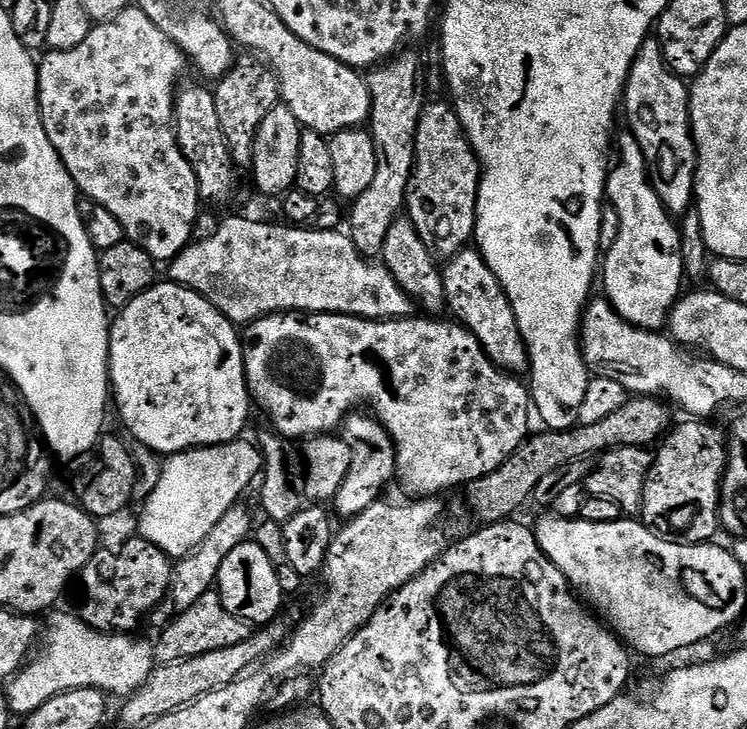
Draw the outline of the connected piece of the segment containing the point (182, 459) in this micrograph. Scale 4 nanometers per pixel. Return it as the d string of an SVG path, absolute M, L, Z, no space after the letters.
M241 438L229 444L189 448L187 452L169 455L160 469L158 486L143 501L139 535L170 558L183 558L195 552L212 535L217 522L237 507L236 499L251 486L252 479L254 484L261 475L260 449L246 441Z

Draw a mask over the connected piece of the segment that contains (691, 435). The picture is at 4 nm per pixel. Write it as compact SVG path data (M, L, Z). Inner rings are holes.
M688 418L685 421L685 424L677 423L663 437L659 445L660 453L655 453L644 487L642 520L665 538L679 537L679 532L686 531L693 523L691 539L712 542L717 539L716 531L719 533L722 528L720 490L724 482L724 469L728 466L726 436L712 422L700 418ZM699 512L700 520L696 520Z

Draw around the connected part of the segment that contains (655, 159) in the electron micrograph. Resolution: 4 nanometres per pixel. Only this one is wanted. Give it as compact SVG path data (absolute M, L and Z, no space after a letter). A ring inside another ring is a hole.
M649 38L645 40L644 45L638 50L634 62L630 66L628 80L624 83L624 99L622 101L622 112L628 115L627 131L636 139L636 145L640 147L640 152L644 155L644 162L648 169L648 175L652 181L652 188L658 194L658 198L664 203L667 212L672 213L673 217L680 218L693 207L694 197L696 195L696 142L692 138L692 105L690 103L690 88L681 77L677 76L668 63L664 60L664 55L660 49L659 39Z

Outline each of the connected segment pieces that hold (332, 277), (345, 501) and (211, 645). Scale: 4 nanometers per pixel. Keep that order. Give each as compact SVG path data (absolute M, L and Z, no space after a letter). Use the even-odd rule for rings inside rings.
M244 216L221 219L210 235L189 244L172 259L167 265L167 279L202 294L237 326L285 312L332 312L335 316L361 316L363 320L403 320L413 315L414 301L394 282L390 270L383 263L362 256L351 235L343 236L340 230L321 231L312 226L279 223L263 224Z
M349 414L344 417L342 438L350 450L350 466L334 501L337 517L360 516L381 499L384 487L396 476L396 447L388 437L388 431L370 414Z
M209 590L206 594L202 594L202 598L198 598L198 602L194 602L194 606L183 609L179 615L180 617L161 634L160 641L155 641L154 655L160 664L178 662L186 658L198 658L198 654L210 654L210 650L222 650L225 646L246 642L246 638L250 638L254 631L253 625L247 624L246 621L234 614L230 614L230 610L226 610L226 606L222 606L219 591L216 590Z

